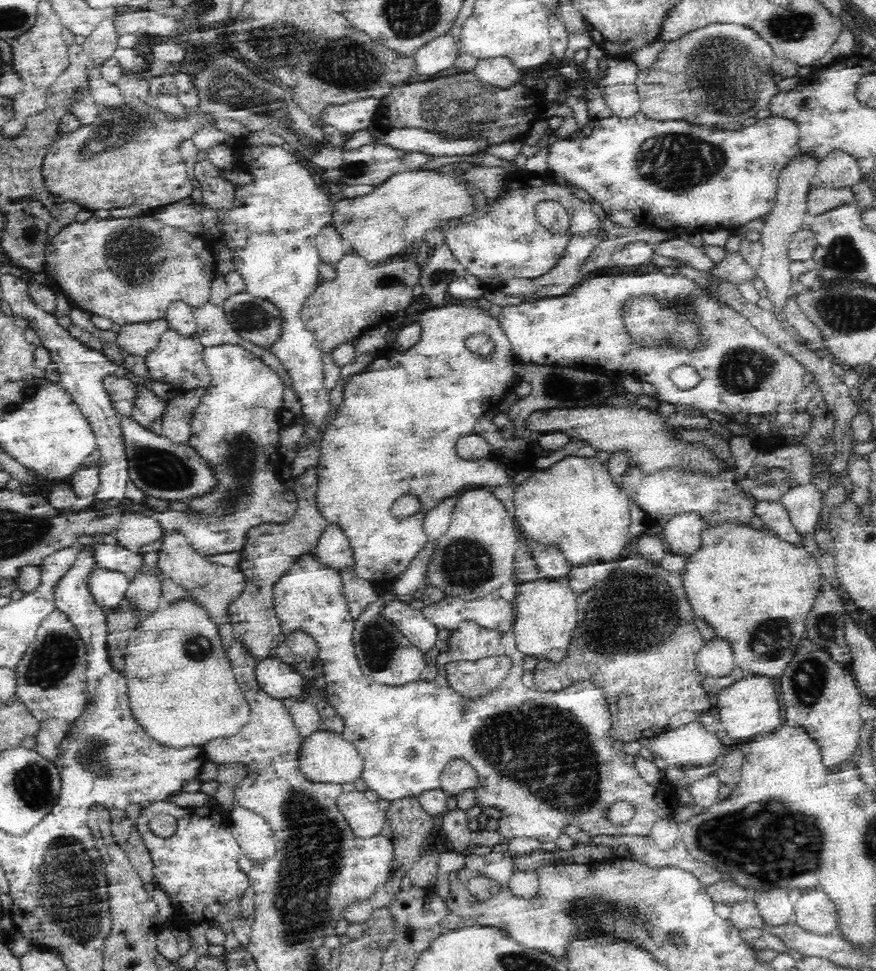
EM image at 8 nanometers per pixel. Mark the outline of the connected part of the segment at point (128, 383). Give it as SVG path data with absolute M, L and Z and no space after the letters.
M110 371L102 377L104 390L110 397L111 405L116 414L130 415L131 404L135 393L135 382L116 371Z

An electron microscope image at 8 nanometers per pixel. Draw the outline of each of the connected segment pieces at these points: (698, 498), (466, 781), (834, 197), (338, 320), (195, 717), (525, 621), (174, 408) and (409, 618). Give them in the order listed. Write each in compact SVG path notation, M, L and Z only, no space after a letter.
M629 464L622 476L622 485L625 487L624 492L630 494L636 505L646 513L647 521L655 526L660 527L673 516L687 512L702 515L710 527L720 524L747 525L754 515L751 506L755 499L744 493L744 488L748 489L748 485L734 481L733 474L728 472L718 478L707 478L701 472L680 472L668 468L648 477Z
M455 756L441 770L441 783L446 795L457 795L461 790L479 785L478 771L466 757Z
M818 186L808 192L809 214L816 217L830 210L845 206L859 208L858 199L852 187L834 189Z
M352 252L344 254L334 266L337 272L336 278L321 281L316 290L306 297L299 314L305 329L317 340L318 349L321 350L322 355L332 355L336 348L351 344L367 326L376 324L378 320L386 318L390 313L410 307L416 299L412 292L420 280L422 270L417 262L407 261L403 255L393 256L380 264L370 264Z
M189 598L172 601L167 605L159 605L159 607L151 612L150 616L143 616L136 629L129 634L129 643L126 648L125 666L122 668L124 676L127 680L127 690L129 693L129 703L132 713L136 720L152 738L160 741L162 744L179 747L189 744L203 745L207 740L223 739L227 736L234 736L240 732L240 729L247 723L249 719L249 704L238 687L232 664L232 659L228 656L227 648L220 636L218 624L213 620L210 610L204 603Z
M538 579L518 583L514 600L517 608L517 628L514 635L518 649L528 656L536 656L558 664L566 658L577 626L577 597L561 580Z
M193 388L188 393L173 396L166 414L162 415L162 434L174 444L186 444L190 438L190 416L205 395L206 388Z
M396 599L394 602L386 603L385 614L393 624L398 626L398 629L408 637L408 640L414 646L418 647L422 652L430 652L436 646L436 642L440 639L441 631L421 612L421 608L411 608L410 605Z

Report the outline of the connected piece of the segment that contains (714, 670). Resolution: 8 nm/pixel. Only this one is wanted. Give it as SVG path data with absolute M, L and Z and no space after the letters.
M718 637L708 640L695 654L695 667L704 676L730 676L737 668L732 647Z

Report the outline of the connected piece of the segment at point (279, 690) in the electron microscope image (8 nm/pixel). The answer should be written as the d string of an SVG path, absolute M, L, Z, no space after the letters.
M273 656L260 660L256 666L256 678L264 693L280 701L289 698L297 702L304 701L312 685L310 678Z

